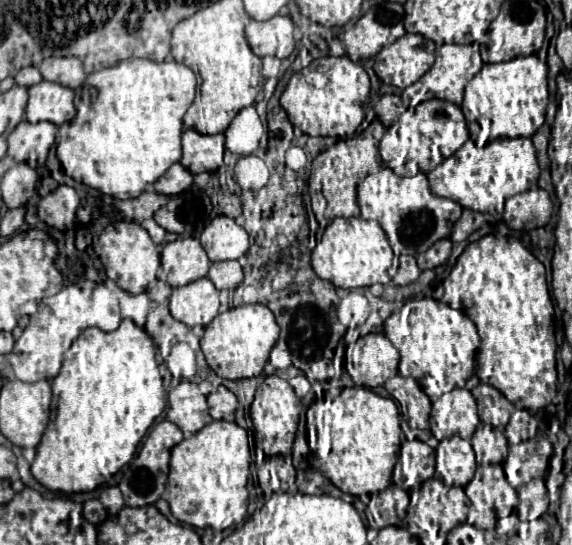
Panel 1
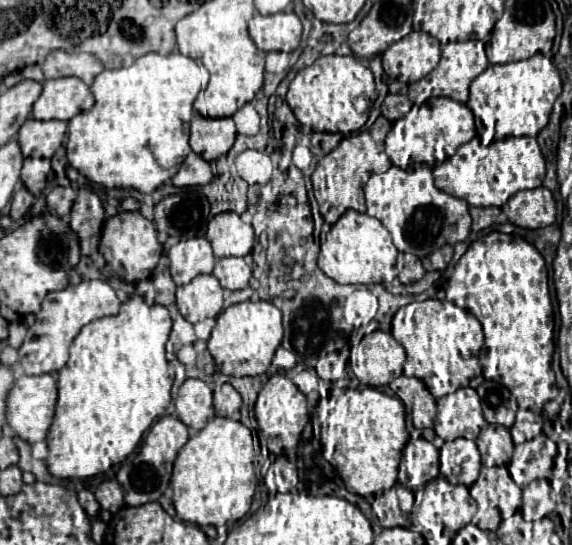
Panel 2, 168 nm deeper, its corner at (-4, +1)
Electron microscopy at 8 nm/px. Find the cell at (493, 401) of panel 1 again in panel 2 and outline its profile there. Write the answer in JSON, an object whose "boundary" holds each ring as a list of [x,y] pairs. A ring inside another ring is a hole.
{"boundary":[[[484,381],[476,391],[482,401],[484,419],[488,423],[512,427],[518,405],[516,405],[516,399],[510,395],[510,391],[496,381]]]}

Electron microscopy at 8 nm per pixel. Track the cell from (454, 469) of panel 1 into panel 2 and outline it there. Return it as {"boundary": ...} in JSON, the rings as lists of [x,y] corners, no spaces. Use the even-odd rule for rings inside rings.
{"boundary":[[[454,439],[454,441],[446,441],[440,449],[440,473],[452,483],[452,485],[466,485],[470,487],[480,473],[480,453],[474,441],[468,439]]]}

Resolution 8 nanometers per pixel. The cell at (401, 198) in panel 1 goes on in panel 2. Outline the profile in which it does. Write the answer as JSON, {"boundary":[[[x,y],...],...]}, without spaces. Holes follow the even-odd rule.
{"boundary":[[[390,167],[386,173],[370,175],[368,183],[364,185],[364,193],[366,213],[376,217],[390,231],[392,241],[400,253],[414,253],[422,259],[442,245],[464,241],[470,233],[472,219],[468,213],[468,203],[436,189],[430,167],[418,167],[412,171]]]}

